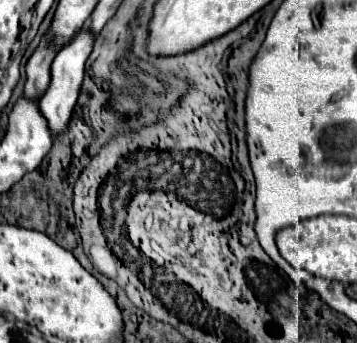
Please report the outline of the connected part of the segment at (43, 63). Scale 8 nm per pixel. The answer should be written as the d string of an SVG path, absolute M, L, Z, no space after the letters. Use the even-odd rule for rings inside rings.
M46 35L42 37L40 45L36 47L36 51L32 53L32 57L26 63L26 87L24 87L24 95L26 97L42 97L48 83L50 83L50 65L54 61L56 53L50 51L50 47L46 47Z

